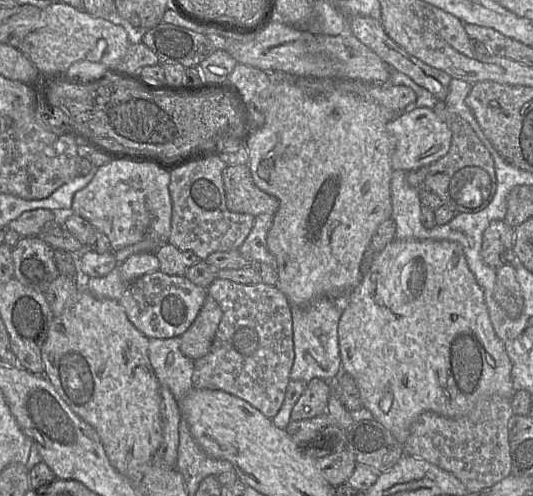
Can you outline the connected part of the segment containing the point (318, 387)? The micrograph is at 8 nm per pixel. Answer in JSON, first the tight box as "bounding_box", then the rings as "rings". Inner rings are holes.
{"bounding_box":[291,378,331,421],"rings":[[[320,378],[311,379],[292,408],[291,421],[310,419],[326,413],[331,393],[331,382]]]}

